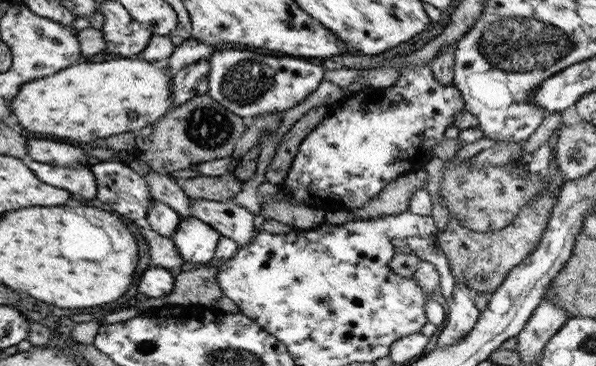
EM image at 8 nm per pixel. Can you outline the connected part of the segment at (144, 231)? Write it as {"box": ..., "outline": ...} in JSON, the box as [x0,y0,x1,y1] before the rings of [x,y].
{"box":[137,222,190,273],"outline":[[[137,222],[137,226],[139,226],[139,235],[147,241],[150,266],[163,268],[174,273],[190,267],[186,266],[179,257],[171,238],[155,233],[149,225],[143,222]]]}

